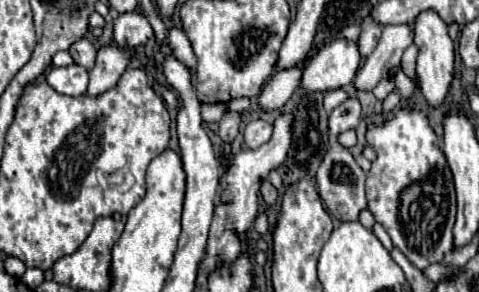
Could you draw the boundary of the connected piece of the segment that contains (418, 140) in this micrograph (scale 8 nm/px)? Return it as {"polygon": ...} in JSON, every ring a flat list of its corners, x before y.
{"polygon":[[401,110,395,118,385,120,379,126,371,126,367,132,367,140,377,152,377,160,367,172,369,212,387,230,393,240,393,246,401,250,413,266,423,270,429,264,441,262,443,254,453,248,451,230,455,224,455,188,439,140,427,124,427,116,417,110]]}

